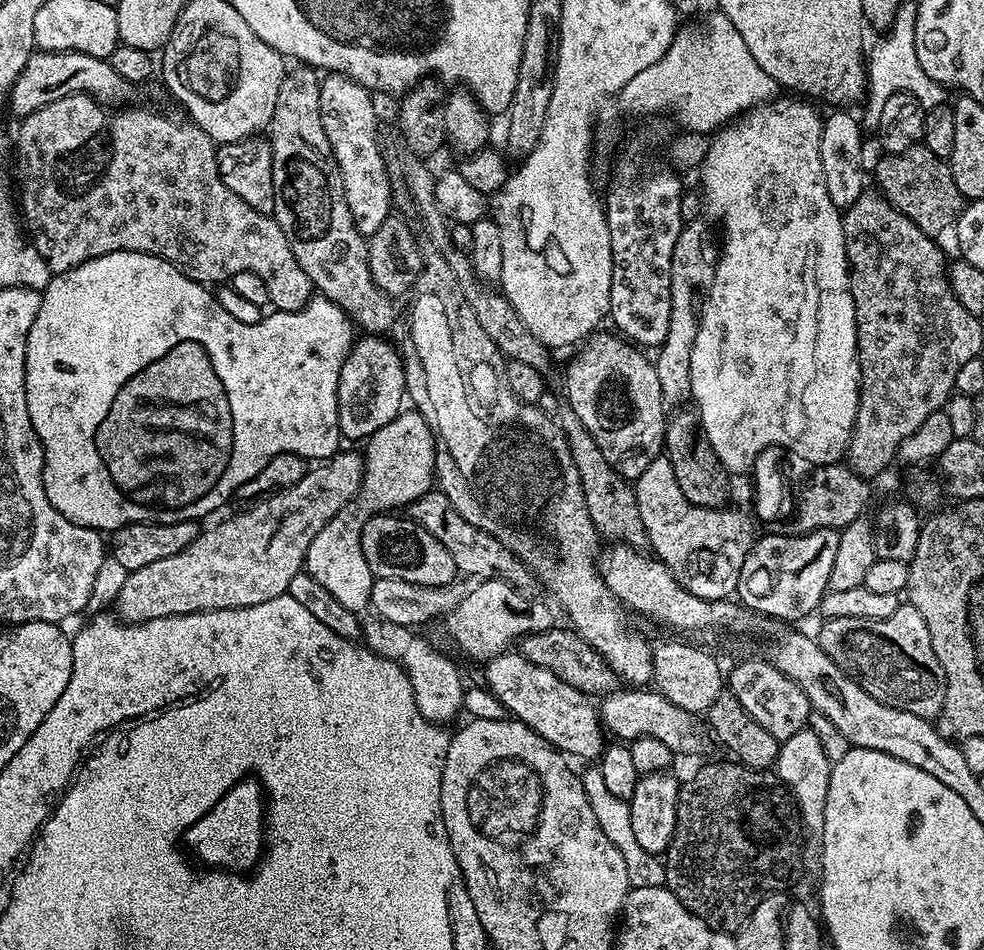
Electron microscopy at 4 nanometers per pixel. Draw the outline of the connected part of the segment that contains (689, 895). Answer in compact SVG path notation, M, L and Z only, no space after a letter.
M712 762L681 783L674 838L664 853L665 887L692 914L721 932L741 930L762 898L787 891L800 870L796 861L800 844L795 801L774 772L749 769L739 762Z

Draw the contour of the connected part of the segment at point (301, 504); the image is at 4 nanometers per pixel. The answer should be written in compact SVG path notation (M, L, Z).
M341 450L327 462L309 467L308 473L297 484L290 486L290 490L275 492L268 499L237 511L237 516L232 516L213 528L205 527L200 536L194 538L194 542L190 542L190 546L186 546L186 550L181 550L179 554L161 558L159 562L150 562L150 566L142 566L142 570L127 573L116 592L115 615L123 623L141 624L154 618L185 616L191 612L258 606L258 602L270 602L270 598L285 595L294 574L305 567L304 559L310 542L358 494L363 476L364 457L359 451Z

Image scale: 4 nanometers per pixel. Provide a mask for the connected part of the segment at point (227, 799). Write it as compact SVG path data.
M245 778L232 787L184 836L193 852L208 863L205 865L242 872L253 867L259 859L264 836L261 831L258 832L258 826L263 825L265 814L263 787L256 779Z

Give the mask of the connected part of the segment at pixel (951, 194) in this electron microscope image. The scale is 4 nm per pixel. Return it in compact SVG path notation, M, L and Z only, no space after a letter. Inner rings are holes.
M917 146L899 154L881 155L881 160L876 164L875 187L885 200L895 204L896 209L906 214L906 218L910 218L910 222L914 222L914 226L923 232L931 233L932 228L951 229L966 201L952 185L952 169L947 159L939 160L930 149L924 147ZM900 172L904 175L901 184Z

